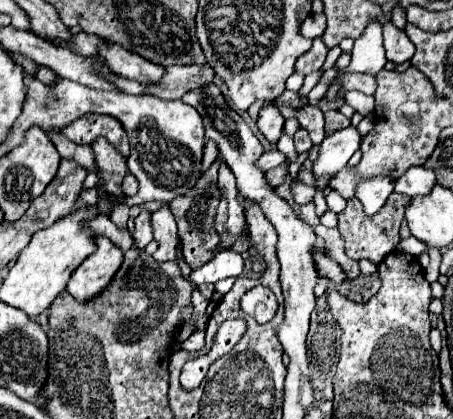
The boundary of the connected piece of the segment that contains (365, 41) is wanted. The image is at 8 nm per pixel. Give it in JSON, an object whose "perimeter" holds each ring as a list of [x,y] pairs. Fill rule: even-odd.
{"perimeter":[[[371,24],[367,28],[367,32],[359,40],[355,40],[355,46],[353,46],[353,52],[351,52],[351,62],[349,62],[349,66],[343,72],[337,74],[335,84],[327,92],[327,98],[333,100],[337,96],[339,88],[341,88],[339,86],[339,76],[351,74],[351,72],[363,72],[363,74],[373,74],[375,76],[379,70],[383,70],[385,62],[387,60],[385,60],[385,48],[383,48],[383,38],[381,38],[381,28],[377,24]],[[371,30],[375,30],[375,36],[373,36]]]}

